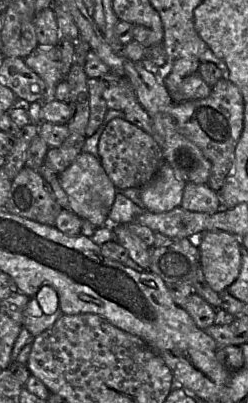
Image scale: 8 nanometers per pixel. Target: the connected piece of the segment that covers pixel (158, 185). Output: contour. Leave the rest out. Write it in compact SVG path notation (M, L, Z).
M164 162L154 178L139 189L145 210L163 213L180 207L185 182L168 162Z

